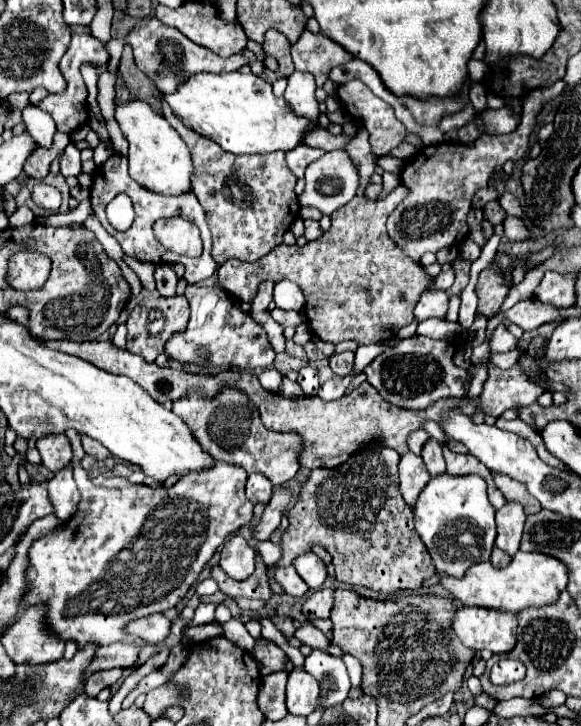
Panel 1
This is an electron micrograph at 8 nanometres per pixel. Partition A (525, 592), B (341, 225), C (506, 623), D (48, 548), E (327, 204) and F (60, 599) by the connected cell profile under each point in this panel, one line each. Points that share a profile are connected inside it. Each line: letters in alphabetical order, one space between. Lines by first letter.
A
B
C
D F
E

